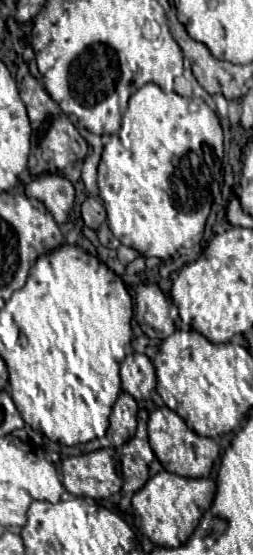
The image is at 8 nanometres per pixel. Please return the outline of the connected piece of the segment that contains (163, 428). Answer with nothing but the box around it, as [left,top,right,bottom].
[148,406,220,478]

